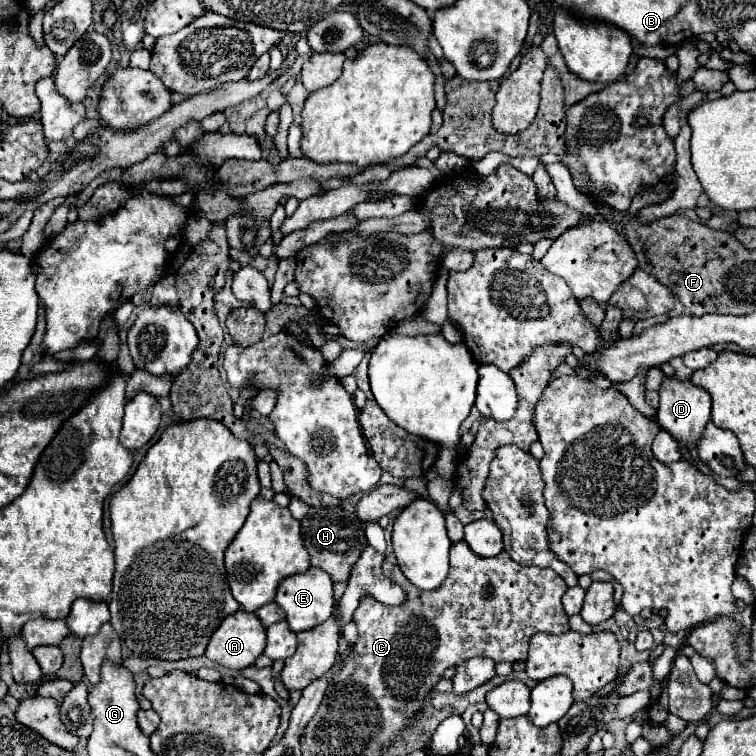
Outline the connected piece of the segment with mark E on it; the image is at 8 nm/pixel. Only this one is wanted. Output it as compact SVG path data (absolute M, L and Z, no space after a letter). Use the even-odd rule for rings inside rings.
M310 567L306 573L300 573L300 575L294 575L282 581L282 585L278 585L278 593L274 601L286 611L286 621L292 631L298 633L298 631L312 629L332 615L332 609L334 609L332 581L322 569Z

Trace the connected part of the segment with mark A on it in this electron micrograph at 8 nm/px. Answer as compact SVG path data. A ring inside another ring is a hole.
M238 609L218 625L206 647L206 657L228 669L250 667L266 647L266 627L256 613Z

